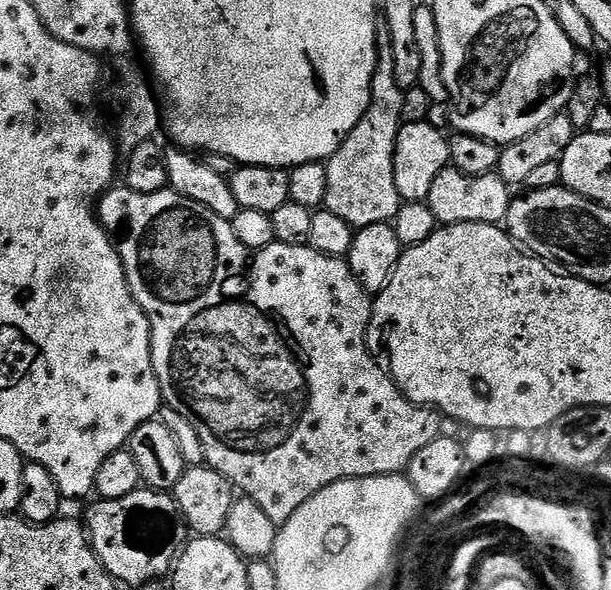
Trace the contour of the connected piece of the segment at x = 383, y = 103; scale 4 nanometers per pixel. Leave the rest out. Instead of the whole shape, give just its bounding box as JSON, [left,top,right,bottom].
[324,74,403,229]

